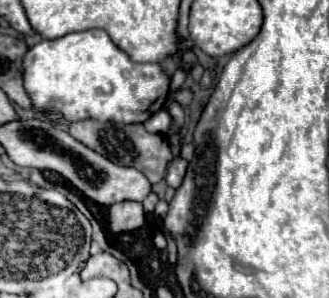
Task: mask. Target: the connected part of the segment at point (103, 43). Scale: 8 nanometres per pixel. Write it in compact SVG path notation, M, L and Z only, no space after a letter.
M103 29L75 31L59 39L43 39L27 51L23 59L23 69L25 69L23 73L25 89L35 105L35 111L41 111L43 107L55 107L63 113L67 121L79 121L91 117L97 121L143 123L153 113L163 109L171 87L171 77L165 73L165 69L159 63L135 63L127 53L123 53L111 41L111 37Z

